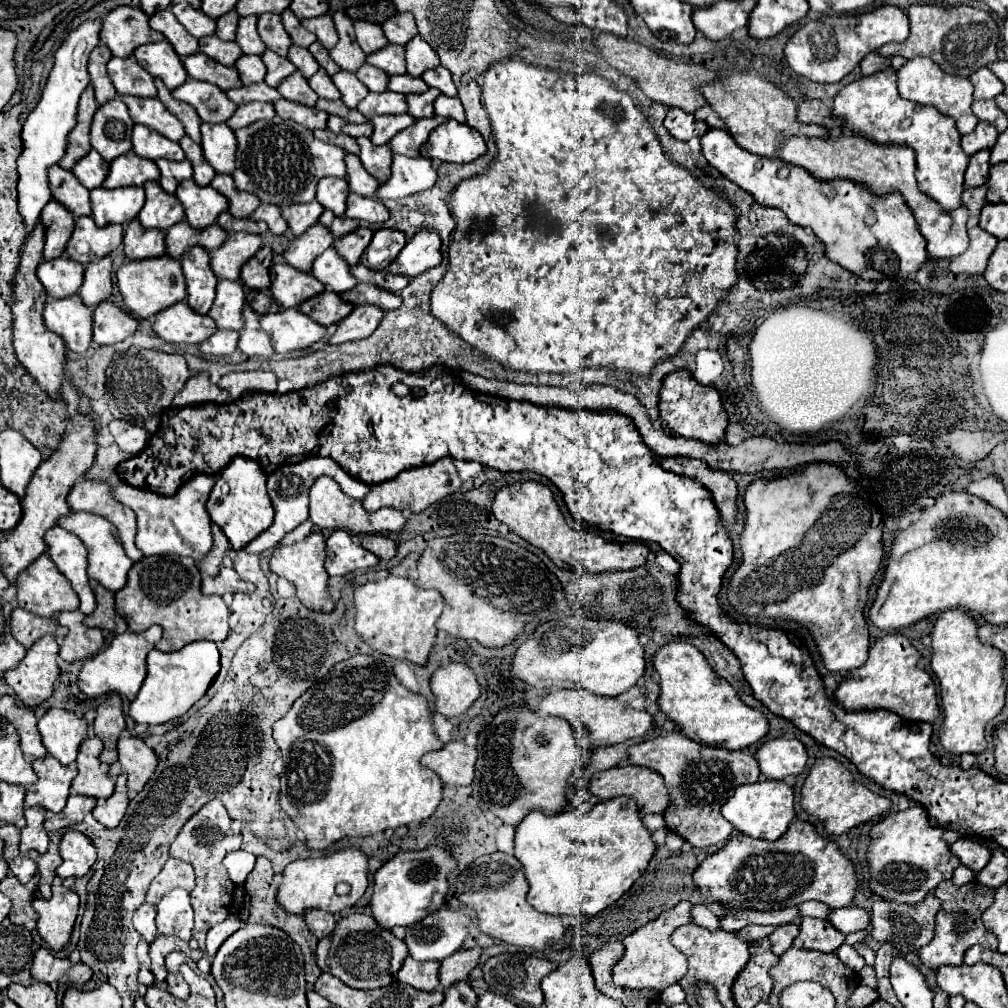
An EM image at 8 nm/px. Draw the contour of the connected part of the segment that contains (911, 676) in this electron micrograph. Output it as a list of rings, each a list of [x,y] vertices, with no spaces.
[[[886,634],[872,648],[864,666],[846,674],[834,698],[840,708],[888,710],[910,722],[934,722],[938,718],[938,694],[932,676],[918,668],[920,654],[902,634]]]

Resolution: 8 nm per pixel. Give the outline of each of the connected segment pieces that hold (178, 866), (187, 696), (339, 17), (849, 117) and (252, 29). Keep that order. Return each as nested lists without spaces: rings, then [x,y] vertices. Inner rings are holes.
[[[170,858],[162,872],[152,880],[150,884],[150,890],[146,894],[146,902],[156,906],[164,894],[168,894],[172,888],[184,888],[188,892],[192,892],[196,886],[194,882],[194,872],[192,872],[192,866],[188,866],[188,862],[184,860],[176,860],[176,858]]]
[[[192,642],[192,644],[184,646],[182,650],[170,652],[170,654],[152,650],[148,654],[148,676],[146,676],[136,700],[130,706],[130,712],[128,712],[130,718],[138,724],[164,724],[168,720],[180,718],[206,694],[206,690],[212,684],[212,680],[216,678],[218,670],[220,670],[220,654],[218,654],[218,648],[214,642]]]
[[[342,10],[334,12],[332,18],[334,18],[334,24],[336,24],[340,42],[330,50],[330,56],[332,56],[332,60],[342,70],[356,72],[364,64],[366,54],[362,52],[362,48],[356,42],[356,36],[354,36],[354,20],[348,18]]]
[[[894,68],[876,72],[872,76],[862,76],[862,80],[854,80],[850,84],[846,84],[834,98],[834,116],[844,120],[842,130],[844,132],[854,132],[854,134],[862,134],[878,144],[906,144],[916,152],[916,180],[920,186],[920,192],[924,192],[926,196],[930,196],[932,200],[936,200],[946,212],[956,210],[962,202],[962,190],[964,190],[964,172],[966,172],[966,164],[968,164],[968,156],[966,152],[960,148],[960,132],[956,130],[956,124],[952,118],[940,114],[936,108],[932,106],[918,106],[910,100],[900,98],[897,87],[897,72]]]
[[[246,16],[246,18],[242,18],[238,22],[236,42],[238,42],[238,46],[242,48],[244,54],[258,54],[258,56],[262,56],[266,46],[264,46],[264,42],[258,36],[256,22],[258,22],[258,16]]]

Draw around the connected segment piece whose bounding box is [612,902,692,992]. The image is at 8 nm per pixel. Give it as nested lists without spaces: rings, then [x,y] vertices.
[[[680,902],[674,908],[670,908],[668,912],[662,912],[662,916],[658,916],[652,924],[638,928],[636,932],[632,932],[632,936],[624,938],[624,958],[620,960],[620,964],[616,964],[612,976],[616,980],[616,986],[622,988],[654,988],[658,992],[666,990],[668,986],[676,984],[684,972],[686,972],[686,958],[676,952],[676,948],[670,942],[670,934],[692,922],[692,904],[690,902]]]

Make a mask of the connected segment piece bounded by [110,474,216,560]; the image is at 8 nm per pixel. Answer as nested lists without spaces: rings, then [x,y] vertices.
[[[196,474],[192,480],[180,486],[174,496],[156,496],[152,492],[144,492],[140,488],[132,488],[128,484],[110,486],[110,492],[124,506],[132,508],[138,518],[138,534],[136,546],[144,556],[152,554],[182,554],[194,560],[202,560],[212,548],[212,532],[210,532],[210,516],[206,512],[206,500],[210,496],[214,476]]]

